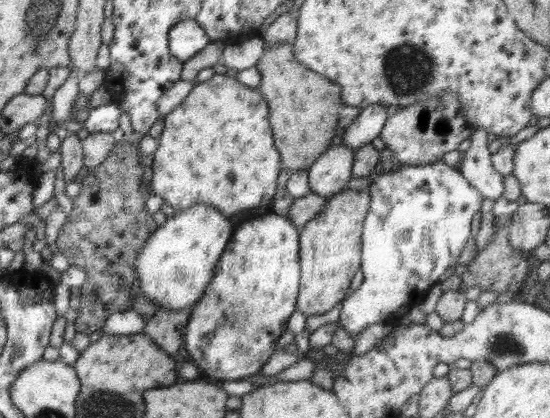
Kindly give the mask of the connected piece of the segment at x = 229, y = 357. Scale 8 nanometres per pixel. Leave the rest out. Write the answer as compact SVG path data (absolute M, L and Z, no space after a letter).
M272 212L242 223L230 237L202 298L191 308L183 341L195 366L211 381L218 382L247 379L260 374L274 354L278 339L286 330L288 318L296 310L300 279L299 230L290 219Z

